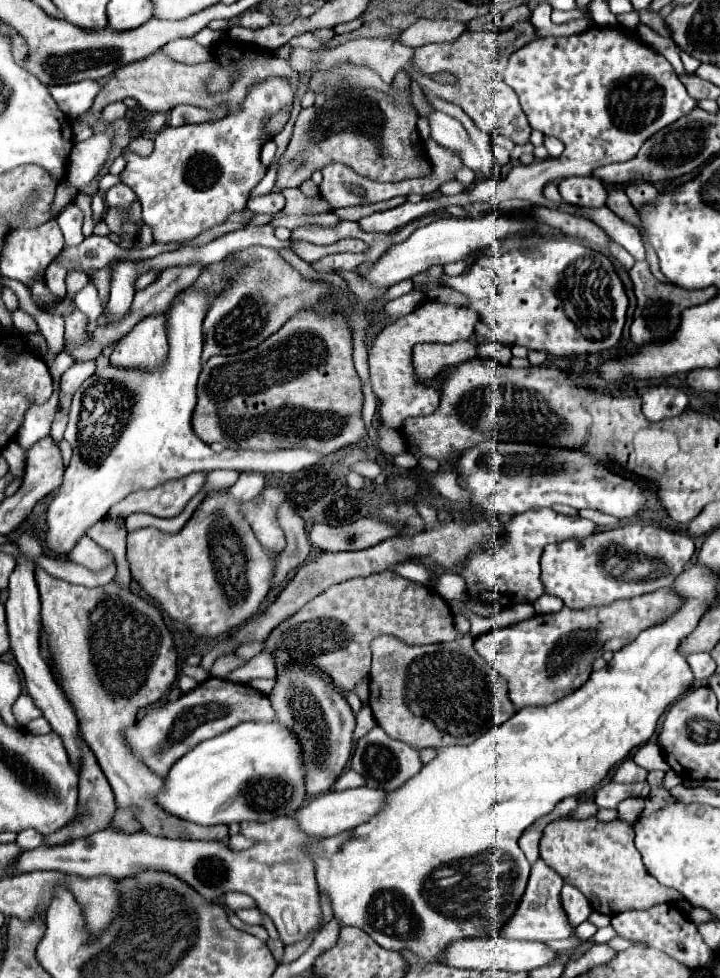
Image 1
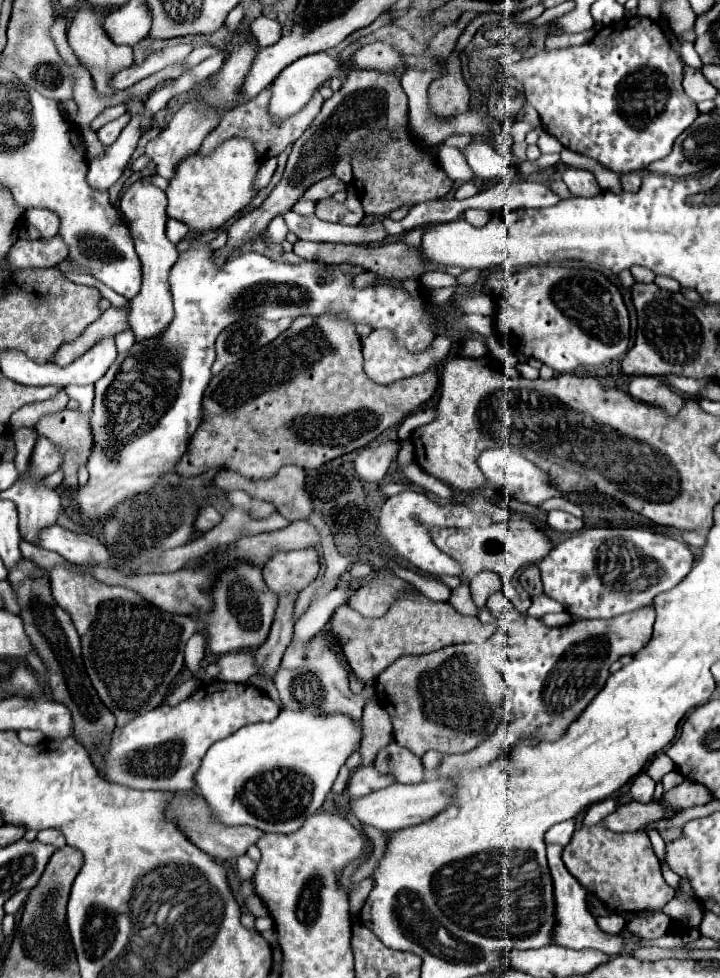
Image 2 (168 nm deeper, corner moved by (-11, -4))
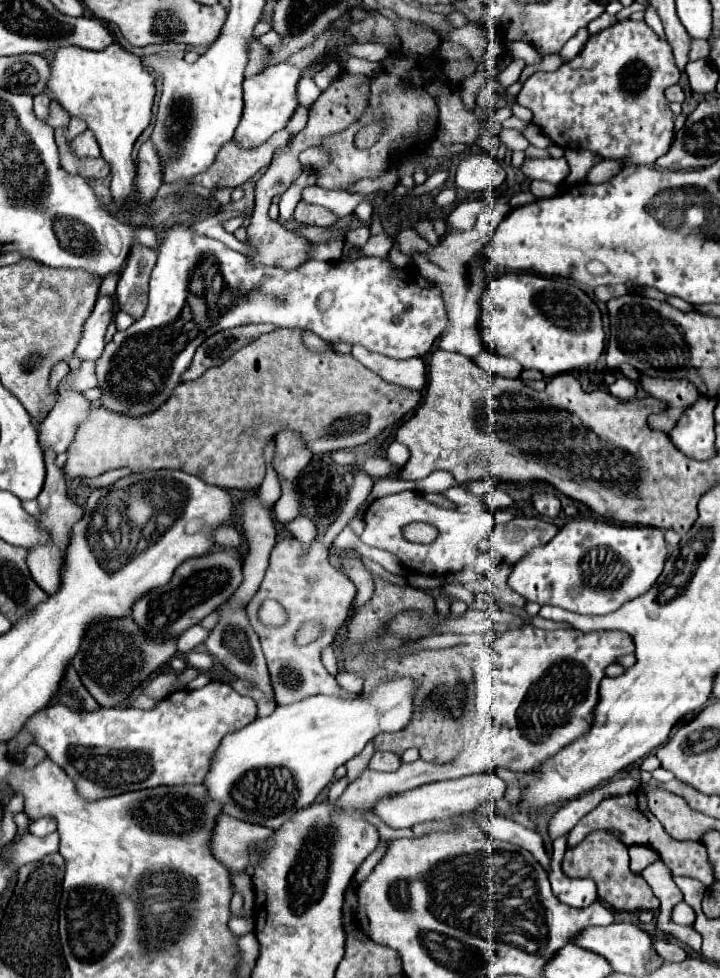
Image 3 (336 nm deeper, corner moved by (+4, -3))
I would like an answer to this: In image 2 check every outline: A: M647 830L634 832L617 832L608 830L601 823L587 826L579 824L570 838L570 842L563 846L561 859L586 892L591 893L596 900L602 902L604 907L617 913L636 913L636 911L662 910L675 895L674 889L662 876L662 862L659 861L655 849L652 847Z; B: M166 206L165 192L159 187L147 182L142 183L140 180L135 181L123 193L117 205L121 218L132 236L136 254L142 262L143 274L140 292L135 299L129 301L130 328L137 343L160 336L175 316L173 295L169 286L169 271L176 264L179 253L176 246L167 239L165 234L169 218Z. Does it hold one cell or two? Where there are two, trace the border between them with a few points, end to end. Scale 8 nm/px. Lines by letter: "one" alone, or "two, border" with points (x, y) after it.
A: one
B: one

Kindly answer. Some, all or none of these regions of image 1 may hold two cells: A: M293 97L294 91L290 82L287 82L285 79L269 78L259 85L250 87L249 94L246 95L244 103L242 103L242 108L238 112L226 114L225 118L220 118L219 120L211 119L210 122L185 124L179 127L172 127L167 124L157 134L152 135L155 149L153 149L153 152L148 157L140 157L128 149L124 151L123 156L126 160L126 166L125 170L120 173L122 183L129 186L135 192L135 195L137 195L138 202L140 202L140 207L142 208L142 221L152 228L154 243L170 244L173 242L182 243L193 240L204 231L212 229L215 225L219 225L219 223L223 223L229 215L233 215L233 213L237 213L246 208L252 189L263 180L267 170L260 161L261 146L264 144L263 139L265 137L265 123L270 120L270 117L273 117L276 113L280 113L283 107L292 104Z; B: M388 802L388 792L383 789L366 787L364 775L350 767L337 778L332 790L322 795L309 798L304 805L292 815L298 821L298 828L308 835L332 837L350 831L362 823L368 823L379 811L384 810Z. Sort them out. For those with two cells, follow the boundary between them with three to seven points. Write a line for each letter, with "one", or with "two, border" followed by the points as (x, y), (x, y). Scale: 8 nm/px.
A: one
B: two, border (365, 786), (349, 788), (333, 789)

